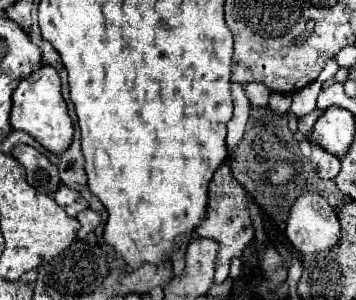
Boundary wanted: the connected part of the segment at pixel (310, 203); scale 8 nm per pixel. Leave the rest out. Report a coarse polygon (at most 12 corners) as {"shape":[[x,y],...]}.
{"shape":[[305,191],[289,211],[285,235],[299,253],[339,241],[337,213]]}

